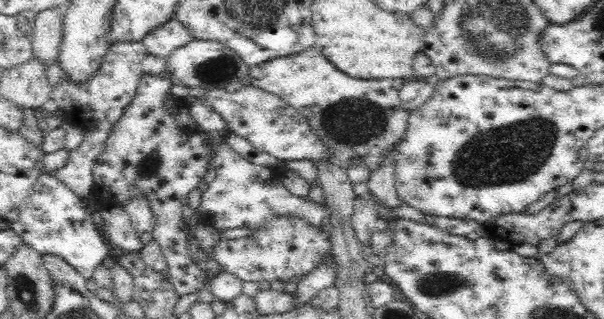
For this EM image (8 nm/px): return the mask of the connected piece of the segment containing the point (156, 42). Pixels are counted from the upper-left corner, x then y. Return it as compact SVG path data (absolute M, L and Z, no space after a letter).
M173 18L150 30L140 41L148 55L166 59L176 48L191 40L183 24Z

